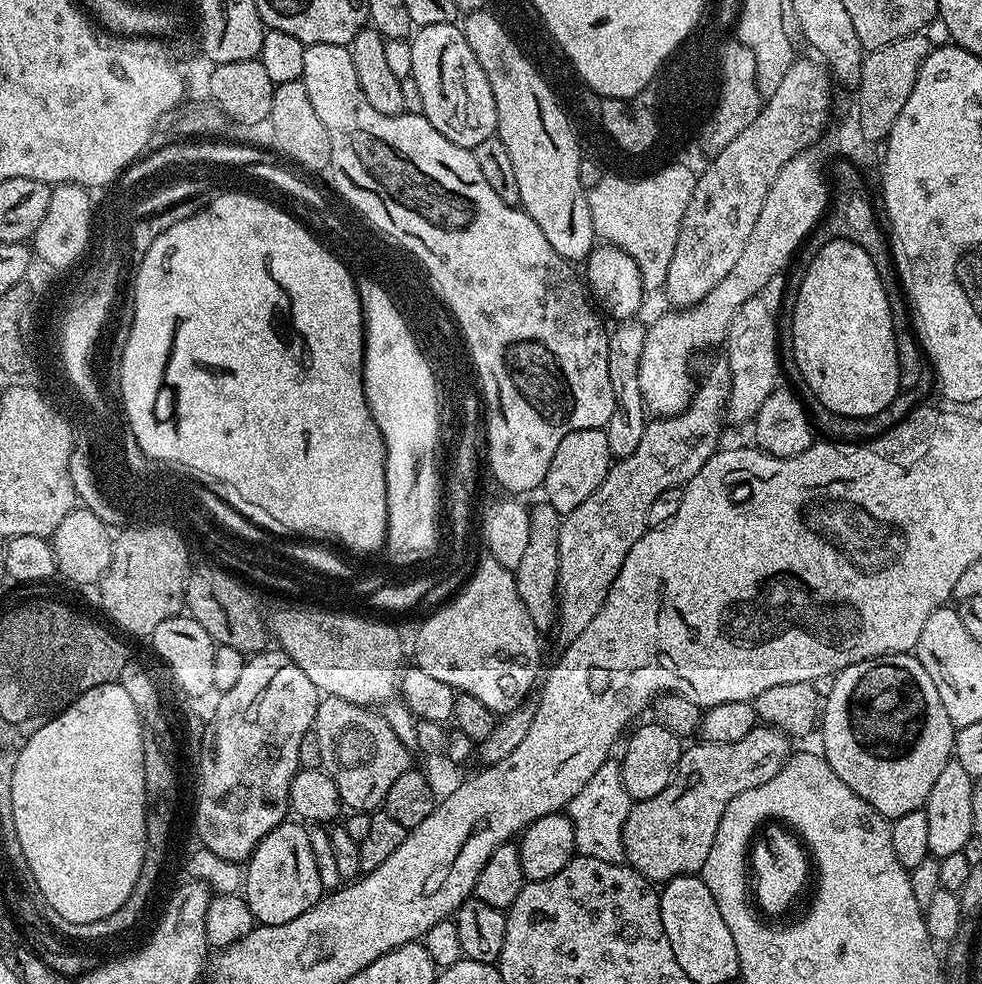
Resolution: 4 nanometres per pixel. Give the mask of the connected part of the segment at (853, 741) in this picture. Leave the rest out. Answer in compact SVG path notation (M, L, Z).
M899 652L846 666L835 678L834 690L822 700L824 759L858 798L874 806L874 810L887 816L889 821L921 811L938 774L942 774L942 769L953 759L956 746L956 729L946 715L946 706L942 706L942 698L938 698L930 674L926 674L926 666L922 666L912 652Z

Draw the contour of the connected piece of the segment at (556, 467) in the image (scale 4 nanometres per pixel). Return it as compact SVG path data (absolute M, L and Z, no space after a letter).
M603 428L590 430L574 430L574 434L566 434L562 442L558 442L558 450L554 450L554 458L550 458L550 470L546 470L546 478L542 485L543 499L555 512L567 514L573 512L598 486L602 486L614 463L610 450L610 442L606 442Z

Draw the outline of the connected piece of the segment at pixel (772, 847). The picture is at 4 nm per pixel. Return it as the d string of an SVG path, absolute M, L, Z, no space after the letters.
M764 816L764 820L756 824L753 833L752 845L742 859L746 872L743 886L751 898L756 924L775 932L801 929L801 924L809 921L814 901L822 897L816 876L824 874L820 864L810 862L809 835L802 830L800 822L785 816Z

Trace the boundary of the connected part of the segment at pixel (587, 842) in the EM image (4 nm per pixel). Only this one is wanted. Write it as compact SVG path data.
M610 758L598 768L597 773L582 786L582 790L568 803L566 814L575 830L577 853L584 857L601 859L602 862L620 864L624 859L624 826L633 800L622 780L621 766Z

